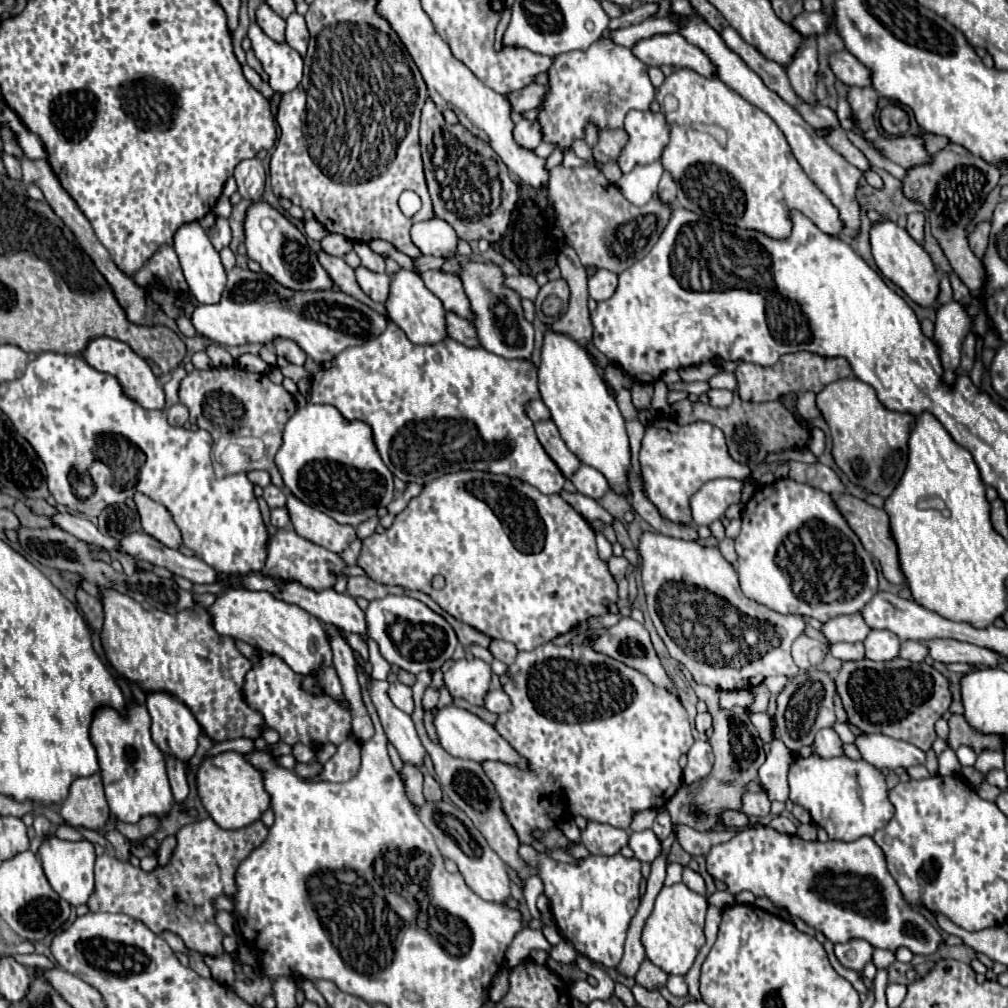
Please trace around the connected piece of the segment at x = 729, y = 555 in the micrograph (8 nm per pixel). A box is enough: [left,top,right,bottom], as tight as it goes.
[719,537,737,563]

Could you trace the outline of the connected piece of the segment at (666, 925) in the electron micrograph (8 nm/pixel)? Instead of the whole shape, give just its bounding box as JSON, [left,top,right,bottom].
[643,883,707,975]

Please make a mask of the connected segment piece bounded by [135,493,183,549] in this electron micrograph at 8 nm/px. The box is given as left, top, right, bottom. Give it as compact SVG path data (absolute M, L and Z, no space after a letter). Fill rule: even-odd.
M135 493L135 503L137 503L137 511L141 515L143 531L147 535L151 535L153 539L157 539L159 543L163 543L169 549L179 549L183 545L181 531L177 529L177 525L173 523L171 515L167 513L167 509L163 505L155 503L153 499L149 499L147 495L141 495L141 493Z

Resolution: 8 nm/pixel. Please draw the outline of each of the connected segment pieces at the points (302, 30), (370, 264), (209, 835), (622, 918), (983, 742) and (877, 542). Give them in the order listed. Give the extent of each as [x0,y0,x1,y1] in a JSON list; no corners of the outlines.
[[285,13,309,57],[353,243,385,273],[89,819,267,957],[519,845,641,967],[947,715,1005,753],[837,495,907,587]]

